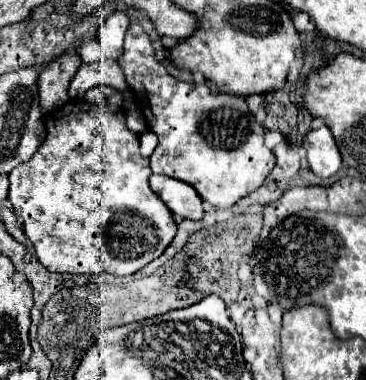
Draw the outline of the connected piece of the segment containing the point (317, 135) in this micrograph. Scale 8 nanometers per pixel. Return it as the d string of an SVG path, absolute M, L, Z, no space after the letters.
M321 126L317 130L311 130L305 140L303 140L303 146L307 150L307 162L309 162L309 168L321 176L321 178L329 178L333 176L343 160L341 160L341 152L335 144L335 138L331 134L331 130L327 126Z

